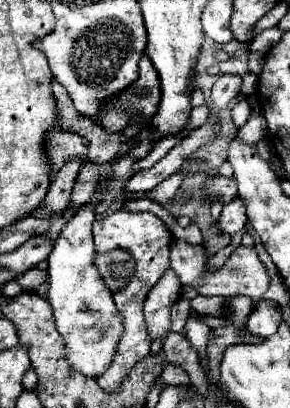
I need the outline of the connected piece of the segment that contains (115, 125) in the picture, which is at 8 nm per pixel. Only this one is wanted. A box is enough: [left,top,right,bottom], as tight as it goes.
[100,55,160,133]

